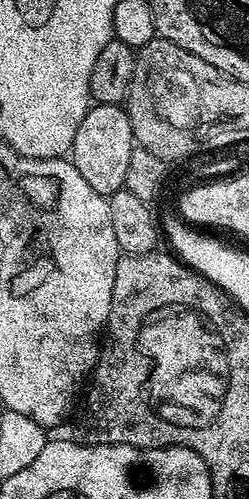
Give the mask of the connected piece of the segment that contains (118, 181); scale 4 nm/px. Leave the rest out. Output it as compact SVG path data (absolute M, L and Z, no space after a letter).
M92 104L85 119L81 119L81 127L77 127L69 159L77 167L77 171L81 171L85 183L89 183L89 187L93 187L93 191L97 191L102 197L108 198L124 188L129 158L136 148L133 127L124 106Z

